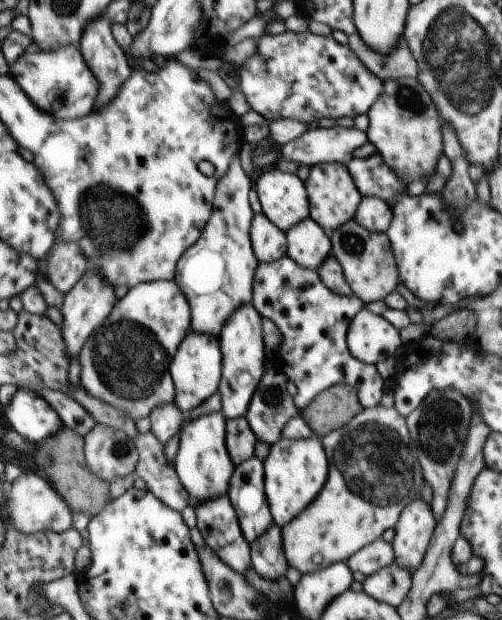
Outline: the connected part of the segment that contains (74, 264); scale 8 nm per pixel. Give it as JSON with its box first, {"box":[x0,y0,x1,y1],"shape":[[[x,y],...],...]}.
{"box":[45,242,87,296],"shape":[[[55,242],[45,260],[48,264],[45,278],[64,296],[76,286],[87,270],[87,258],[75,242]]]}

